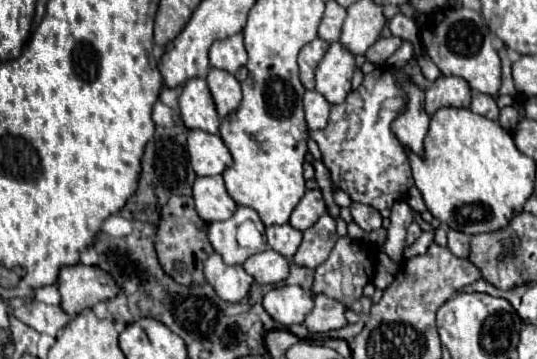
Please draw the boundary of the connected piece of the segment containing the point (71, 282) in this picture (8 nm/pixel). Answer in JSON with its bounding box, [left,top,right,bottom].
[56,263,118,315]

